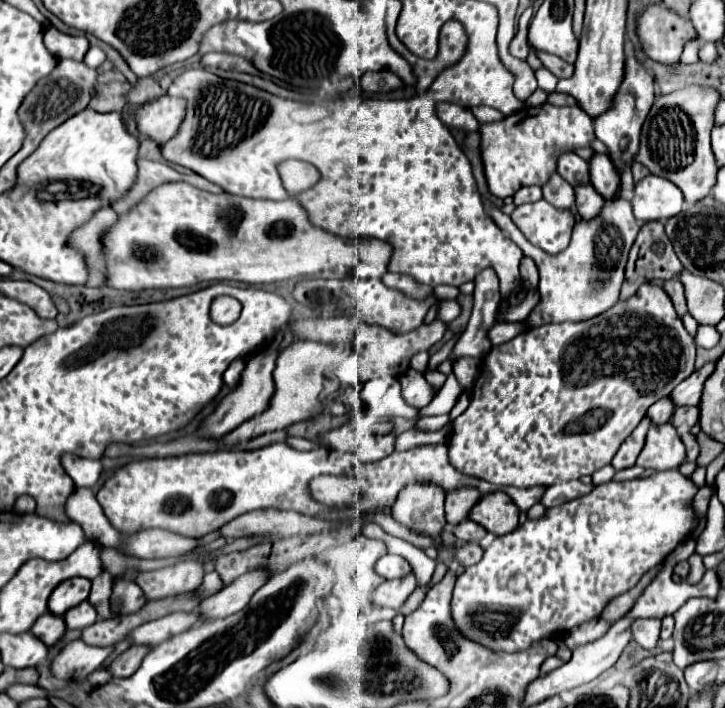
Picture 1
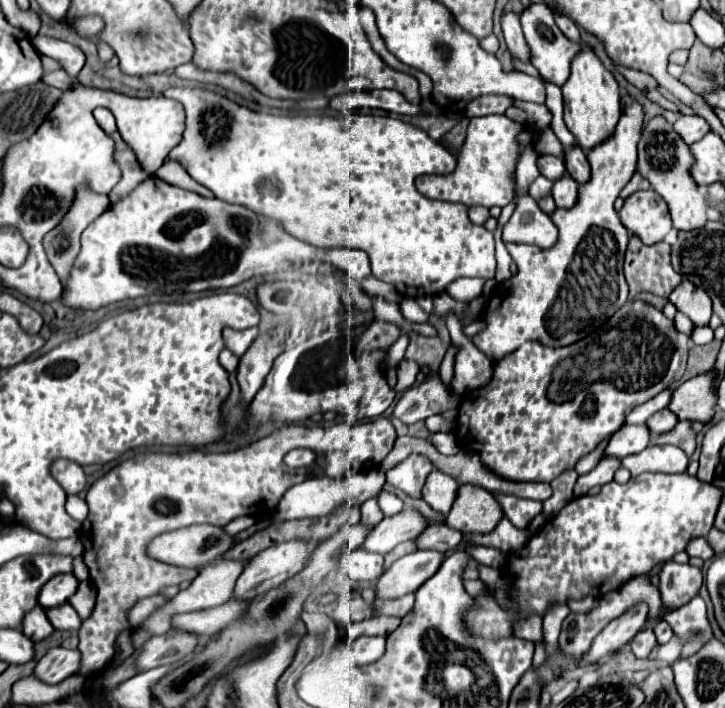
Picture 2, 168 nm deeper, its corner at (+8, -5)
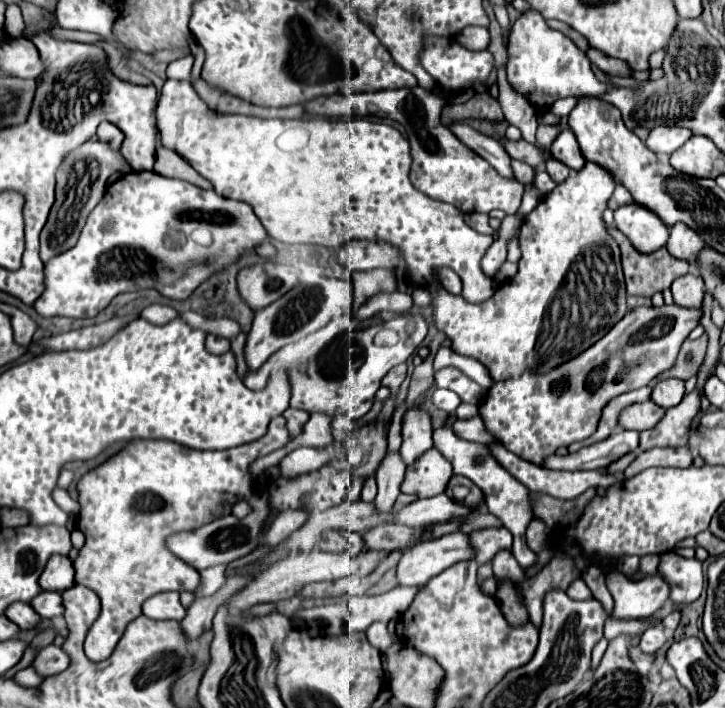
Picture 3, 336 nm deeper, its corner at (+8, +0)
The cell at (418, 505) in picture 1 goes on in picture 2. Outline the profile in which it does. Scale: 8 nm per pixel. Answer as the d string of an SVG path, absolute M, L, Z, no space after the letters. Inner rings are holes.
M409 455L407 459L391 467L391 471L387 471L387 481L393 487L403 489L407 495L419 497L419 487L423 487L423 479L427 479L431 469L433 469L433 463L427 457Z

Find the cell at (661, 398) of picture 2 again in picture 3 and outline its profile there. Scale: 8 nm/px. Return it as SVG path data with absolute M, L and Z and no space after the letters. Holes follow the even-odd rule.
M643 386L643 388L639 388L639 390L631 390L631 392L625 392L625 394L617 396L617 398L613 398L613 400L605 406L605 410L603 410L603 416L601 416L601 422L599 422L597 432L595 432L591 438L583 440L583 442L571 444L571 446L568 447L568 452L577 452L577 450L583 448L583 446L589 446L599 442L599 440L605 440L609 434L613 434L613 432L619 428L619 414L621 414L621 410L625 410L625 408L631 406L631 404L639 404L639 402L649 400L649 398L651 398L651 390L653 390L651 386Z

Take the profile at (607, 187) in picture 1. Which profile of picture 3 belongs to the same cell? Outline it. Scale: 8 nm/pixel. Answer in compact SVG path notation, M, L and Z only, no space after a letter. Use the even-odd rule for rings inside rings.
M561 130L559 136L555 138L555 142L551 144L553 158L561 160L565 166L569 166L571 170L581 170L585 164L585 158L581 154L581 148L575 140L575 134L571 130Z

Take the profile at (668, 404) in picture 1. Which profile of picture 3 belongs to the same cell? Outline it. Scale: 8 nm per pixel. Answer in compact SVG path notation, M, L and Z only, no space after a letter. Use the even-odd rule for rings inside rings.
M617 430L603 442L591 444L581 448L575 454L567 456L551 456L543 464L545 468L553 470L597 470L613 464L621 456L635 452L639 446L639 434L633 430Z

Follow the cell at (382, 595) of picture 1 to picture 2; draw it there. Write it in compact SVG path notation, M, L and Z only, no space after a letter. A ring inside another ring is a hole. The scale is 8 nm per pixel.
M413 551L397 559L377 581L377 595L395 599L415 593L429 577L437 573L445 555L439 551Z

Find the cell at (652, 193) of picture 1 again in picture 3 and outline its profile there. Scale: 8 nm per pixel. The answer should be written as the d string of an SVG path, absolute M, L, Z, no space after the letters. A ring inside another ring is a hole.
M637 202L615 210L615 224L631 244L645 254L665 246L669 238L669 228L663 226L663 220L657 214L651 214L645 206L637 206Z

